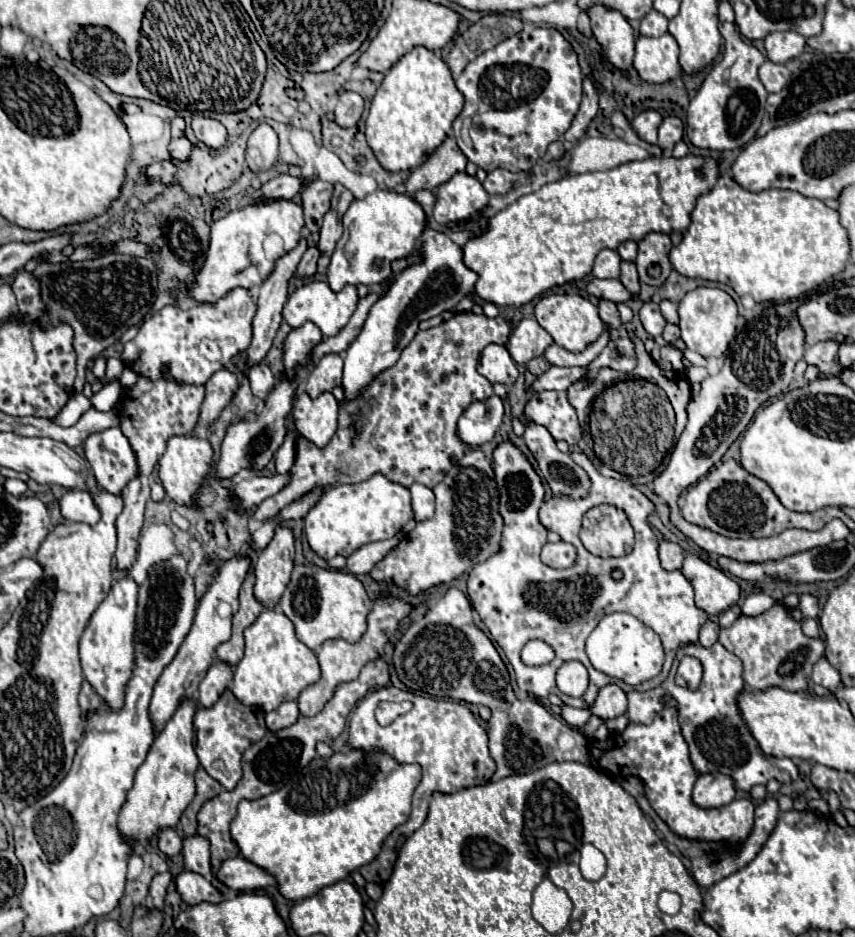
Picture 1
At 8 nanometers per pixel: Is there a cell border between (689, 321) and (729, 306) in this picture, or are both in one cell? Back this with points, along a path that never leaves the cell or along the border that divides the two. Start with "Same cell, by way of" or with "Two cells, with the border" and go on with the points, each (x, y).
Same cell, by way of (710, 317)

